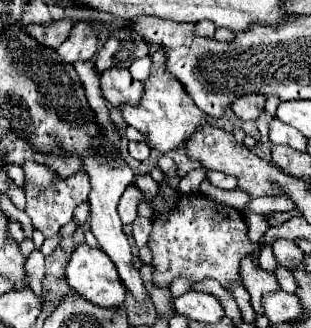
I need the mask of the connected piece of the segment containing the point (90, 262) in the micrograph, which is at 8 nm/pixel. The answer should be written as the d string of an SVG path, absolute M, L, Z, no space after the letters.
M86 243L80 245L66 267L66 279L70 287L100 307L122 307L126 289L114 271L114 263L100 249L92 249Z

